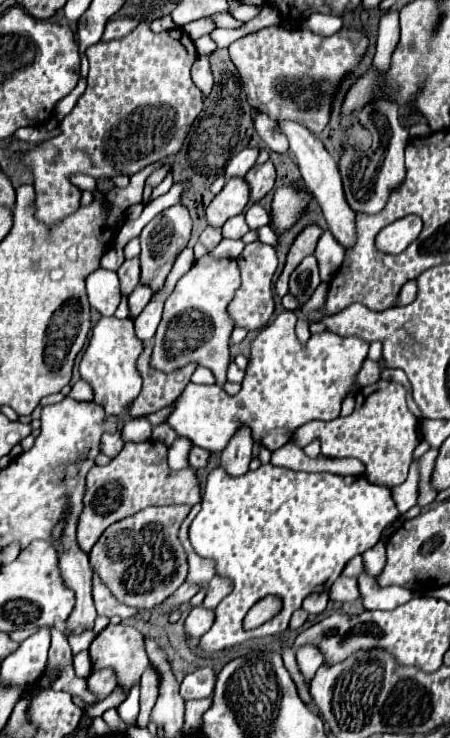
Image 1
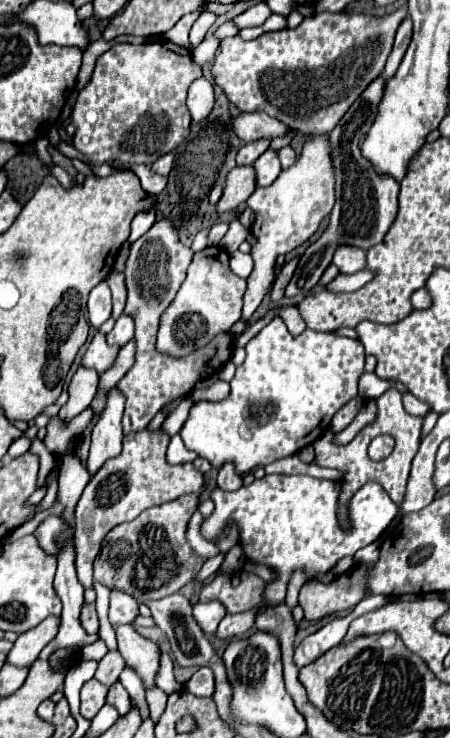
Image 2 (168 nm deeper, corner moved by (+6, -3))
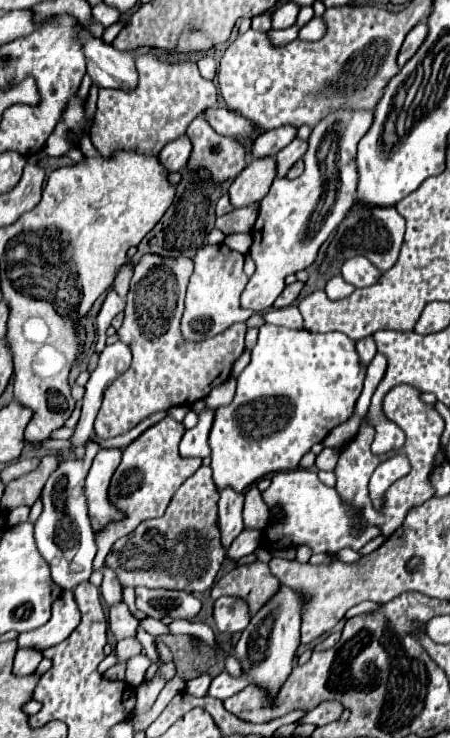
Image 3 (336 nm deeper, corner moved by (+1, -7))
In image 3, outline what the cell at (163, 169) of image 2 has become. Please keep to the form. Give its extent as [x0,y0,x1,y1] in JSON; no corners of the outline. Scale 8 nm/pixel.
[159,135,191,171]

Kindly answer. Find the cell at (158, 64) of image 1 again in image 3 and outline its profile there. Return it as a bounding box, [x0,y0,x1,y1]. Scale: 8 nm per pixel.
[91,53,217,157]

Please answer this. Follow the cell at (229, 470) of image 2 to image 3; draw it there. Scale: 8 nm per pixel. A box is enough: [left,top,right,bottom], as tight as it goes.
[219,487,243,547]

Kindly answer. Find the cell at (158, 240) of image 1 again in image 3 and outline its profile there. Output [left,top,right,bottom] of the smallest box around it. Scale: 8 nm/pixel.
[95,255,247,439]

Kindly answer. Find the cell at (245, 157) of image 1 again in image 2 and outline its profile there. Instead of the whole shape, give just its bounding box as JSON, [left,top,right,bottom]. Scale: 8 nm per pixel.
[236,139,270,165]

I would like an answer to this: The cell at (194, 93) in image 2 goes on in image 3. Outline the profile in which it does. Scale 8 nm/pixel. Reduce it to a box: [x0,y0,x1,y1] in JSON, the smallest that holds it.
[187,117,247,185]

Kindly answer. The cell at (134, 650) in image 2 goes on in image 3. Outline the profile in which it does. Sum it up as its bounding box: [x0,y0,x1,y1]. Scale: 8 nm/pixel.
[109,601,139,639]

